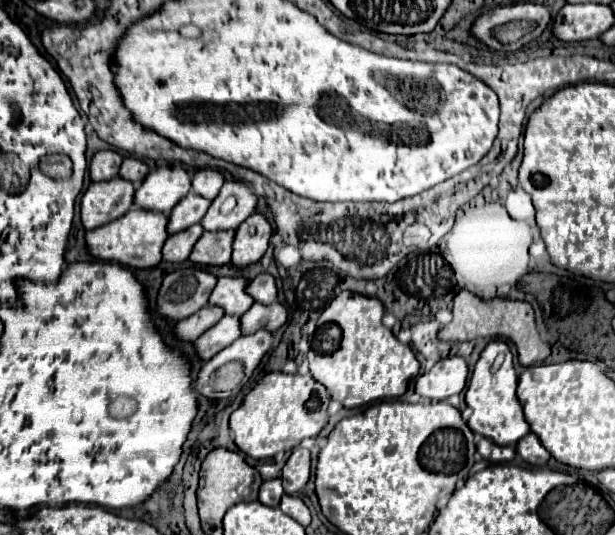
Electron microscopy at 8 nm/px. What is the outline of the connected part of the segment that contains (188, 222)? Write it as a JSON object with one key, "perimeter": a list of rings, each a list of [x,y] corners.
{"perimeter":[[[190,192],[190,196],[180,200],[180,204],[170,212],[168,228],[166,228],[168,234],[176,234],[198,224],[204,218],[208,206],[210,206],[210,200],[202,200],[202,196]]]}

